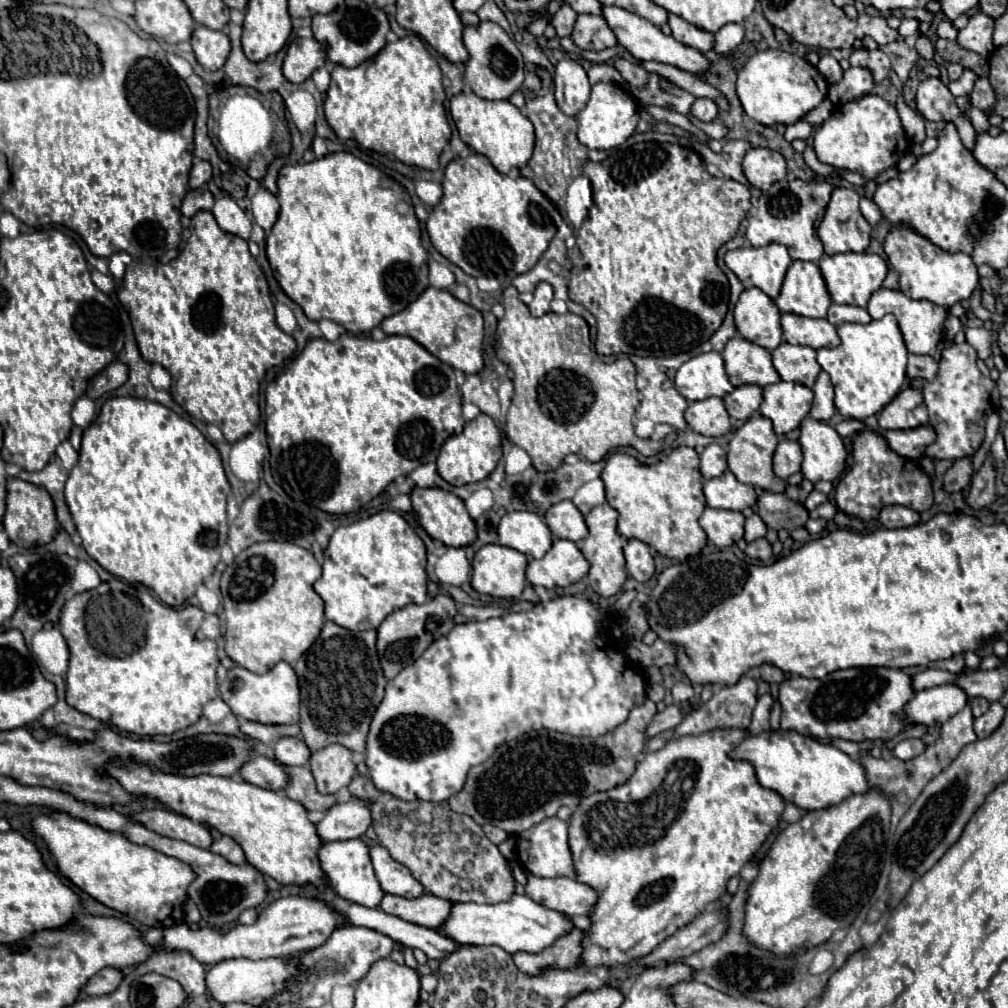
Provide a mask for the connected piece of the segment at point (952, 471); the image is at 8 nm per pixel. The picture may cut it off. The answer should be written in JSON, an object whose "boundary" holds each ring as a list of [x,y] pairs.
{"boundary":[[[962,457],[962,459],[954,461],[954,465],[944,475],[944,489],[950,493],[962,491],[964,487],[968,487],[972,473],[974,473],[972,457]]]}

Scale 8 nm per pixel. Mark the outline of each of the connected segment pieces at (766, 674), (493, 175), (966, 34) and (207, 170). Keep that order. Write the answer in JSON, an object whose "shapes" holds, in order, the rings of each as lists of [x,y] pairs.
{"shapes":[[[[762,663],[762,665],[760,665],[760,677],[762,677],[766,683],[780,683],[780,681],[784,679],[784,673],[782,673],[778,667],[770,665],[770,663]]],[[[474,153],[466,159],[450,161],[444,171],[442,187],[442,201],[432,209],[426,229],[436,251],[472,277],[488,275],[502,281],[530,271],[548,249],[556,233],[556,205],[546,195],[542,195],[530,179],[522,177],[518,169],[513,168],[509,173],[502,174],[494,169],[494,165],[484,155]]],[[[984,13],[972,15],[968,25],[958,31],[956,43],[987,59],[995,51],[992,43],[992,23],[994,19],[988,19]]],[[[196,159],[194,161],[194,167],[190,171],[190,187],[196,189],[196,187],[204,185],[206,181],[210,181],[210,177],[212,177],[212,165],[208,161]]]]}

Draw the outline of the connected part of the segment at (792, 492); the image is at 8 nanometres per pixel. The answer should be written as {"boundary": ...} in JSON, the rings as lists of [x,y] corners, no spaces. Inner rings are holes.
{"boundary":[[[804,479],[800,485],[788,485],[786,487],[786,495],[792,497],[792,499],[800,499],[800,501],[806,501],[806,497],[810,495],[810,491],[814,489],[814,483]]]}

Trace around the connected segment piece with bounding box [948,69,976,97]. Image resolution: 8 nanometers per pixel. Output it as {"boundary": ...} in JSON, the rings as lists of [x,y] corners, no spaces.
{"boundary":[[[966,69],[966,71],[964,71],[964,75],[962,75],[958,81],[950,81],[950,83],[948,83],[948,89],[952,91],[952,95],[954,95],[954,97],[968,95],[968,93],[972,91],[974,81],[976,81],[976,73],[974,73],[974,71],[970,71],[970,69]]]}

